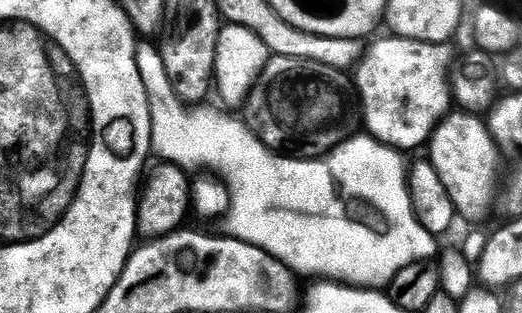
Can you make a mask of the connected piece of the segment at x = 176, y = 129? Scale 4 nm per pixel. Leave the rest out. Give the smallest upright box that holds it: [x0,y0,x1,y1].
[135,43,436,290]

